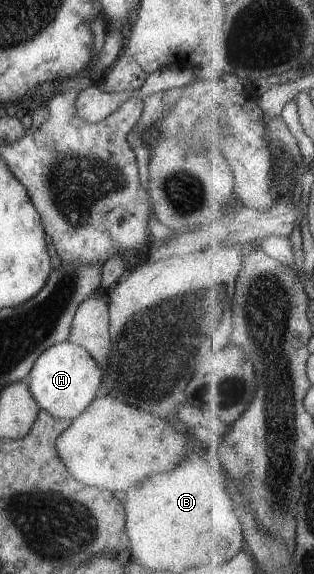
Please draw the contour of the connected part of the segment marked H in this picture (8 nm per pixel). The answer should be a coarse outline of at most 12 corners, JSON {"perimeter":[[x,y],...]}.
{"perimeter":[[63,341],[26,382],[40,409],[73,421],[100,394],[103,371]]}

